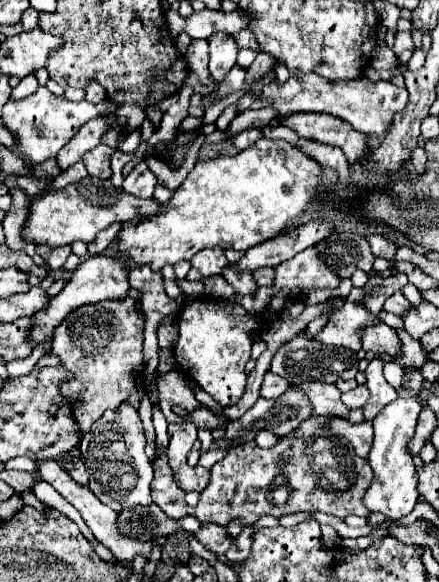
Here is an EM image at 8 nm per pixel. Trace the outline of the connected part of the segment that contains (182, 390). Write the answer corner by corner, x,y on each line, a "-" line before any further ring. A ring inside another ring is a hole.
167,372
165,376
157,376
157,390
161,398
161,410
168,424
185,423
185,418
173,413
172,408
175,404
183,406
187,412
193,412
199,408
199,402
195,400
181,372

